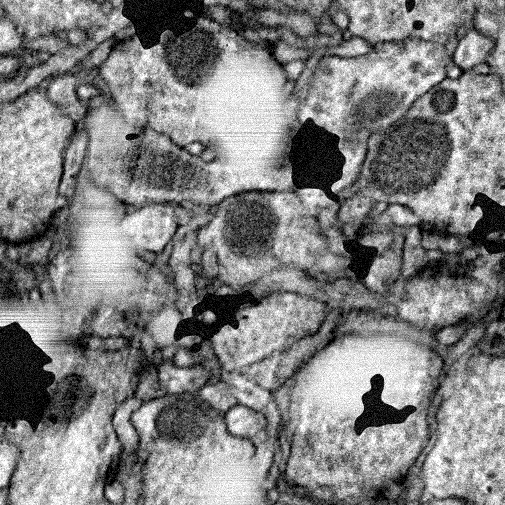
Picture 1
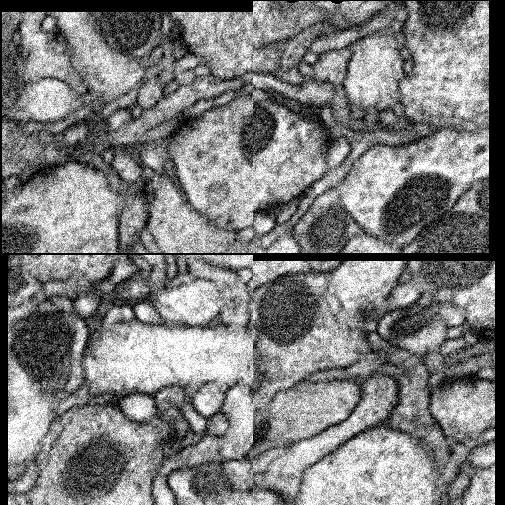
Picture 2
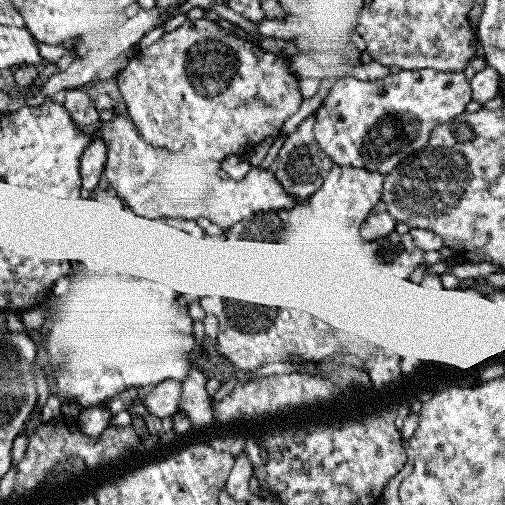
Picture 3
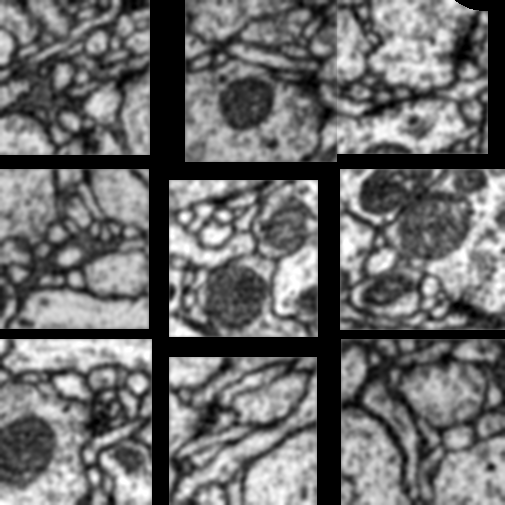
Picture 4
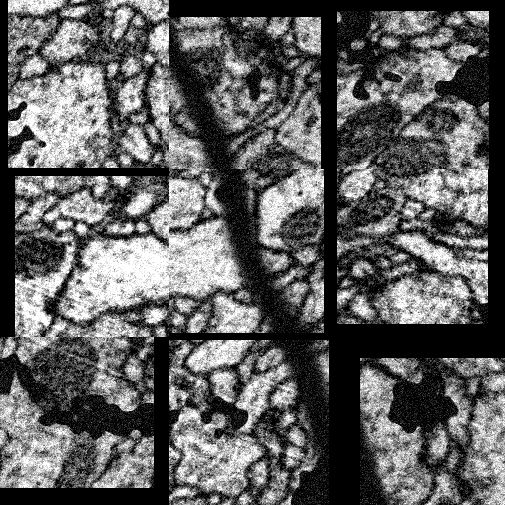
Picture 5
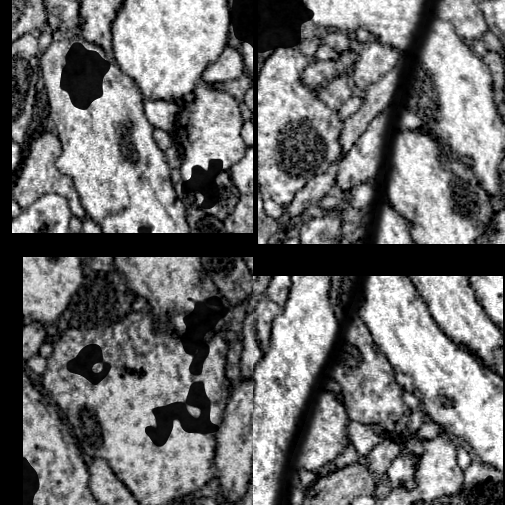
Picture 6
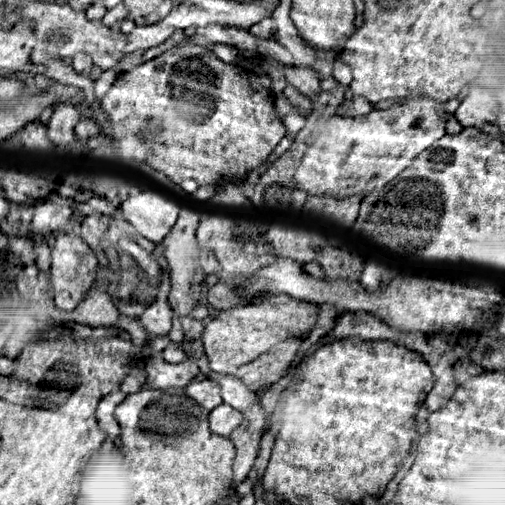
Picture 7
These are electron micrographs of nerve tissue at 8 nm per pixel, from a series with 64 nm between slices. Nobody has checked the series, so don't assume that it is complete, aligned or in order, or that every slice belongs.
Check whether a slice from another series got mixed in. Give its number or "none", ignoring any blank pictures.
6

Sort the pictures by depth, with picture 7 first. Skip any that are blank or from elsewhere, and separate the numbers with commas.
7, 1, 3, 2, 4, 5

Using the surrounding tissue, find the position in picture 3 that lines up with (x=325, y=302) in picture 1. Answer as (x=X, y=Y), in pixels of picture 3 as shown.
(x=332, y=388)

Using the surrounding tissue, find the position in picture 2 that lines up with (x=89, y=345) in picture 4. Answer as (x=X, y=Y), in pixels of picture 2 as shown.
(x=155, y=367)

